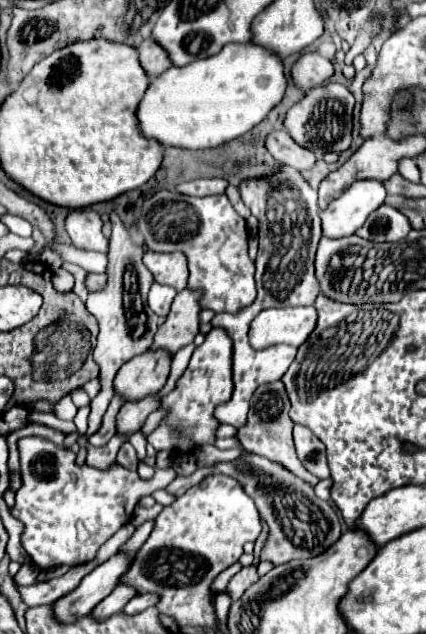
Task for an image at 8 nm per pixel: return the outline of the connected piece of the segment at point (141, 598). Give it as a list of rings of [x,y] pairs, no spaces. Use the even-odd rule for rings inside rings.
[[[138,594],[124,606],[124,612],[126,614],[138,614],[150,606],[156,606],[156,604],[158,604],[158,594]]]

